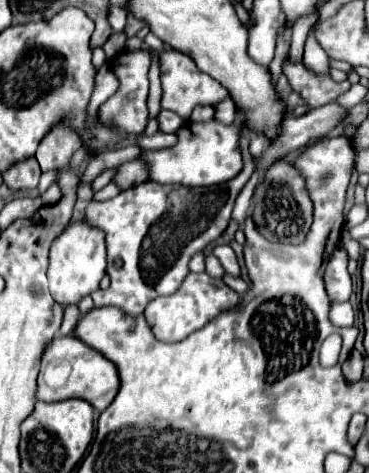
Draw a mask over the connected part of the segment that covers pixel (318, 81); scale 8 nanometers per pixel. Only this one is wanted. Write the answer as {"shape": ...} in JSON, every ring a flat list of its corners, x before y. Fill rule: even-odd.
{"shape":[[287,55,283,61,283,75,289,79,293,91,301,95,301,99,311,107,321,107,335,101,341,93,349,91,349,81,333,81,327,73,313,73,303,63,293,63]]}

